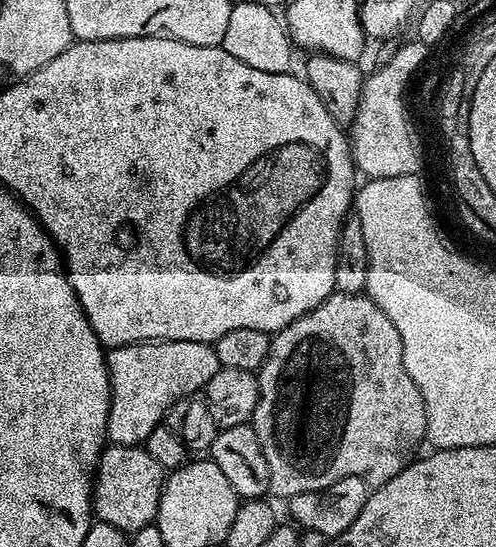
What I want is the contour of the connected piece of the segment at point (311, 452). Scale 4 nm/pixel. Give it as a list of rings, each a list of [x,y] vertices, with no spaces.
[[[334,290],[315,309],[311,309],[303,317],[291,321],[282,331],[276,332],[269,340],[269,356],[263,361],[260,371],[256,372],[259,385],[259,401],[255,405],[252,417],[253,428],[259,437],[259,445],[263,449],[263,457],[267,457],[269,470],[269,490],[275,496],[288,497],[318,491],[343,477],[359,477],[370,488],[376,489],[383,486],[391,477],[395,477],[414,459],[418,458],[422,450],[421,443],[426,442],[425,430],[427,429],[427,413],[423,405],[423,397],[419,389],[415,389],[415,381],[411,381],[411,373],[403,365],[403,341],[399,341],[399,329],[391,325],[391,317],[369,299],[368,294],[352,295]]]

